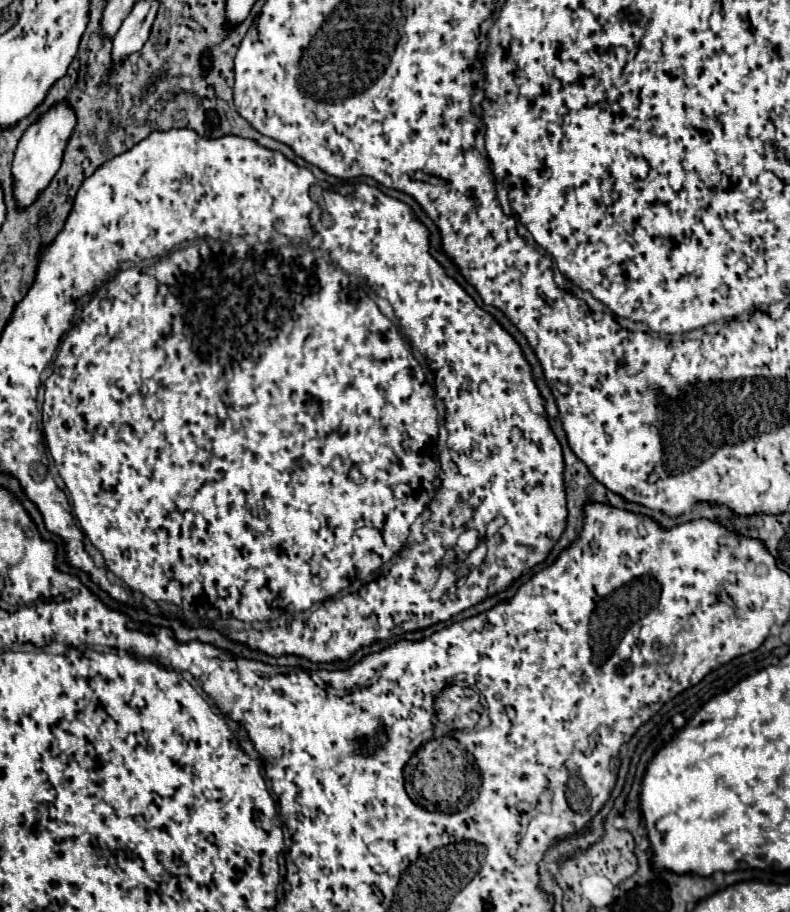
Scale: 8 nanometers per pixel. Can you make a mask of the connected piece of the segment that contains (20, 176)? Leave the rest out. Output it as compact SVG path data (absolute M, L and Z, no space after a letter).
M59 102L57 106L47 110L41 116L41 120L31 124L27 132L21 136L15 150L15 158L13 158L13 168L11 168L13 200L19 210L29 208L39 198L39 192L43 192L43 188L47 188L47 184L53 180L55 172L61 166L61 158L63 158L63 152L67 148L67 142L71 138L75 124L77 124L77 118L71 106L67 102Z

